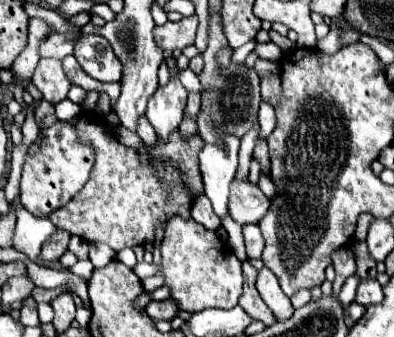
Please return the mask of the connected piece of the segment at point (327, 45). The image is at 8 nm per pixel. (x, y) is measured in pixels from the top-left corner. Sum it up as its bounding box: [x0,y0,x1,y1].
[316,28,340,54]

